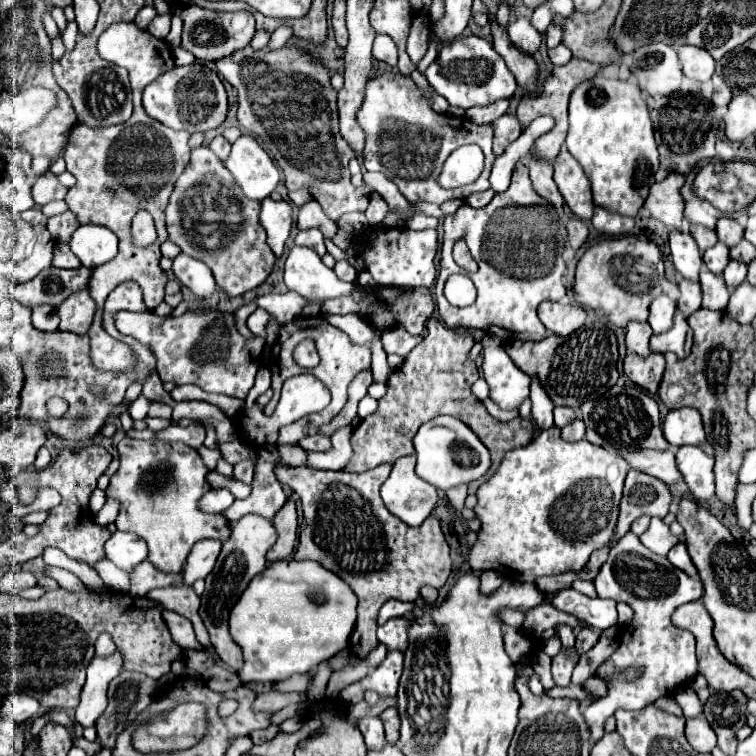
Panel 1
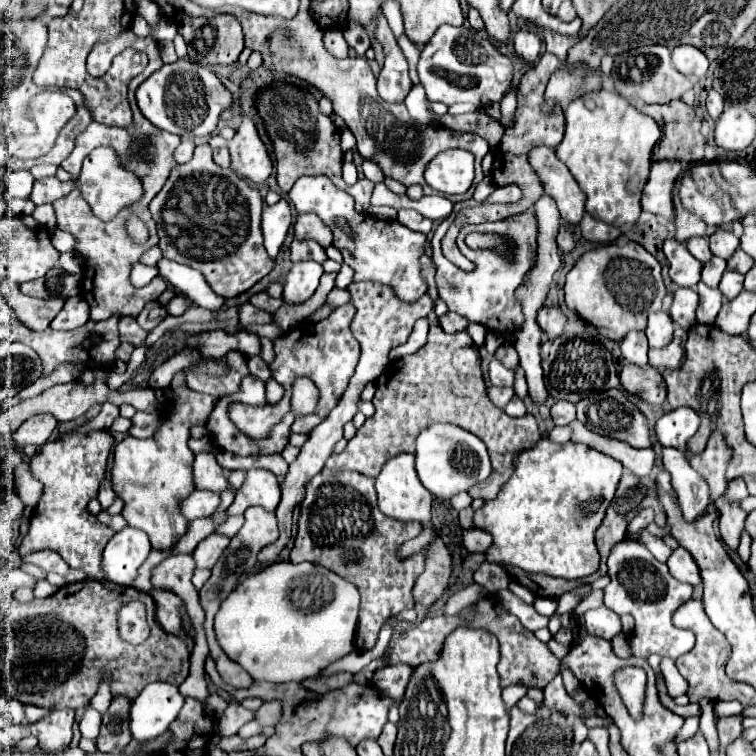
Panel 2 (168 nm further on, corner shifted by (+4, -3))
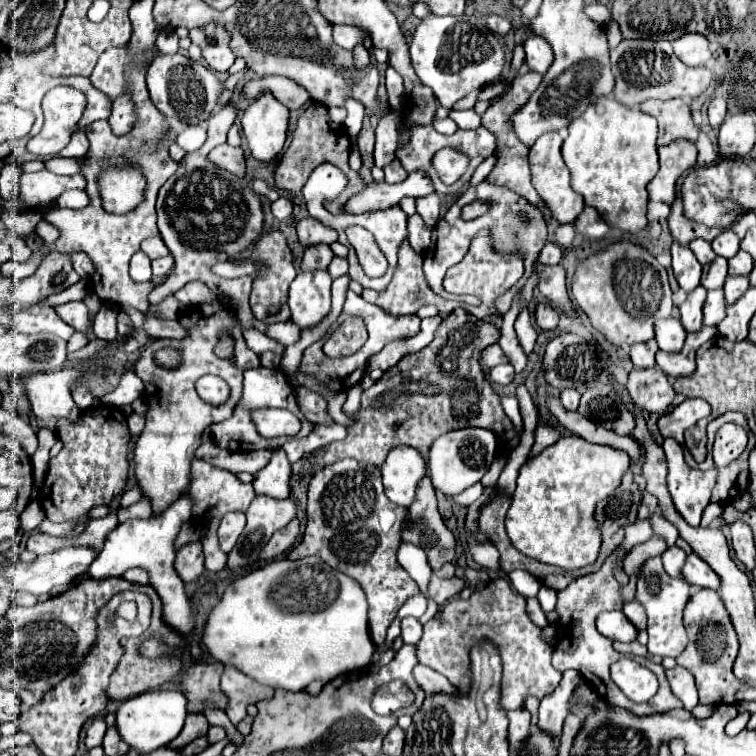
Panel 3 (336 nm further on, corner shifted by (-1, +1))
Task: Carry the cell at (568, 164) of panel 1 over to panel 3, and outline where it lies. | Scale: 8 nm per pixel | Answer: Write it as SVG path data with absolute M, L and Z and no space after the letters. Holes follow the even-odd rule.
M547 132L529 150L529 166L531 166L531 178L533 178L533 188L539 192L539 196L545 200L547 208L551 210L553 218L559 220L561 224L571 224L575 218L581 214L585 208L581 194L577 194L571 188L571 172L565 166L561 158L561 136L557 132Z

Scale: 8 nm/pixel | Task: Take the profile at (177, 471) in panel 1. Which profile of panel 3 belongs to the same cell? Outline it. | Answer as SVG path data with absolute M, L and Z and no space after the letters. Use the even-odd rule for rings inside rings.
M221 302L189 306L181 314L179 320L187 320L185 326L189 330L189 338L185 338L185 340L157 339L151 346L147 346L143 350L141 358L135 362L135 372L145 382L143 400L147 400L149 412L145 416L145 428L135 442L133 464L135 464L137 488L141 490L143 498L149 498L149 502L153 506L153 516L159 516L177 498L181 498L185 492L189 492L189 482L191 482L189 468L195 458L195 450L201 446L199 436L203 434L203 430L207 426L231 416L233 406L241 398L243 372L259 366L259 356L245 346L241 330L231 316L231 310L225 308ZM223 332L227 332L233 338L233 358L231 360L217 358L217 354L215 354L215 346ZM163 348L175 348L177 352L181 352L181 366L169 370L169 368L161 368L159 364L155 364L153 354ZM205 374L215 374L229 384L231 396L221 406L209 406L209 402L203 402L199 398L199 394L195 392L195 382Z

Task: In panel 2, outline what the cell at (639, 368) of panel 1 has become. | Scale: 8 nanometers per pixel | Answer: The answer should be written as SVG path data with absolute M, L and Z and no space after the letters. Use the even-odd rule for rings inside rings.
M626 364L620 372L620 384L626 392L646 400L652 406L660 406L666 400L666 384L658 368Z

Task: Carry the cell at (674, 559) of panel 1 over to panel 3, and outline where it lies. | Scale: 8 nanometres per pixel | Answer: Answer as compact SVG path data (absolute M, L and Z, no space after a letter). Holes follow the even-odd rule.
M689 554L683 566L683 578L699 588L711 588L711 590L719 590L721 582L719 576L711 570L709 564L705 564L697 554Z

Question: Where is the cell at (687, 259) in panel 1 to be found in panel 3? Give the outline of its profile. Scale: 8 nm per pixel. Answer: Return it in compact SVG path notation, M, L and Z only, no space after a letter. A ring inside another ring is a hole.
M673 242L671 256L673 256L673 274L679 282L679 286L685 292L691 292L693 288L697 288L703 268L697 262L695 254L689 250L689 246L681 246L679 242Z

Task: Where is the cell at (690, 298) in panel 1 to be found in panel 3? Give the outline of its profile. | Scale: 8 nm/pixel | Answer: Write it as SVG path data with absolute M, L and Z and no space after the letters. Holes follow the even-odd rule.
M697 286L687 294L687 300L679 306L681 310L681 324L685 326L687 332L697 332L703 326L703 302L705 302L707 290L703 286Z

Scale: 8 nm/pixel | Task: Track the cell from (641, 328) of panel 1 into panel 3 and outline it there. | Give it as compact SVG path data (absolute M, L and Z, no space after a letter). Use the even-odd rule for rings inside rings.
M649 340L645 344L633 344L631 346L631 362L637 368L651 368L651 366L655 366L655 352L657 352L655 340Z

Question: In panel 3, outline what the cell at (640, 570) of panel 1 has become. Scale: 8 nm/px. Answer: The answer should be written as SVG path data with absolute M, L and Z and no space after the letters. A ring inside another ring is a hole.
M659 556L655 558L649 558L639 574L637 574L637 592L635 592L635 600L645 608L647 612L647 634L649 634L649 642L647 642L647 648L649 648L649 654L653 656L673 656L677 658L685 646L689 644L689 636L687 636L687 630L683 626L683 608L687 604L691 596L691 586L681 580L681 578L673 578L665 572L663 568L663 562Z

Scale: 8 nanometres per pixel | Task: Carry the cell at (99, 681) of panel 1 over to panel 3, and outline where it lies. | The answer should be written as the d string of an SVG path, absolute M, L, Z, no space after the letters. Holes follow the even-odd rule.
M93 720L87 728L87 734L85 734L85 746L87 748L93 748L93 746L101 746L101 740L105 736L105 730L107 730L107 724L105 720Z

